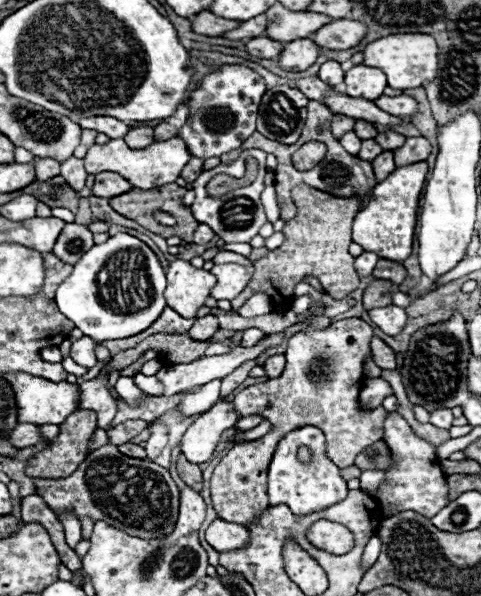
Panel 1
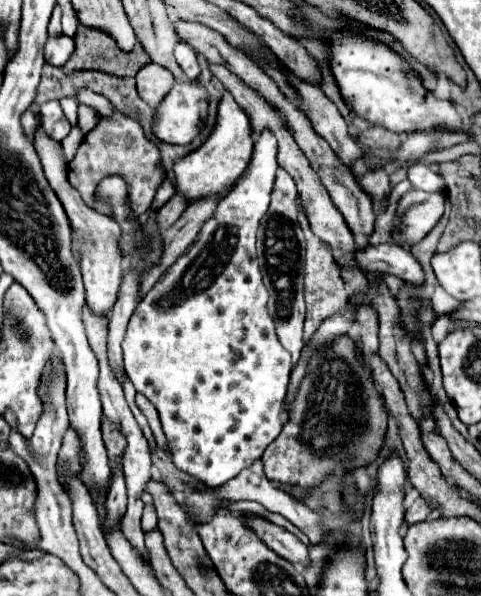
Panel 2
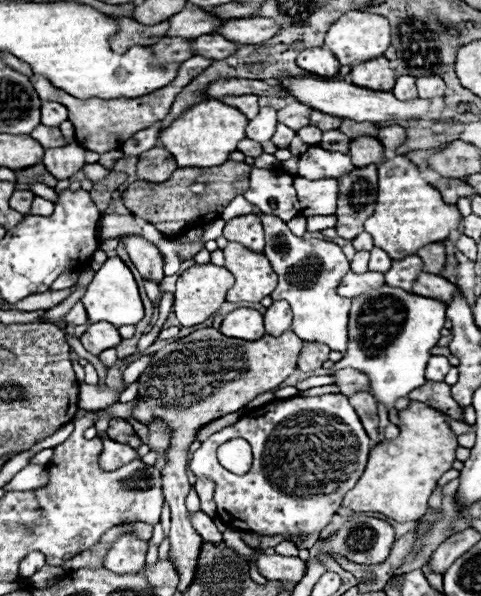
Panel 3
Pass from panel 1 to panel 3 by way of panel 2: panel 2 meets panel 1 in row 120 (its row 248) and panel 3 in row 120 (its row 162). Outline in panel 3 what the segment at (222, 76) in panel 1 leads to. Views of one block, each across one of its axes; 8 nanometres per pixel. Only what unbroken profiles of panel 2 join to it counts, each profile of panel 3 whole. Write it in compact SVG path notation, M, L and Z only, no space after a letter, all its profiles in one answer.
M260 108L260 114L248 122L246 126L246 138L256 142L268 142L272 134L276 132L276 110L274 108Z

